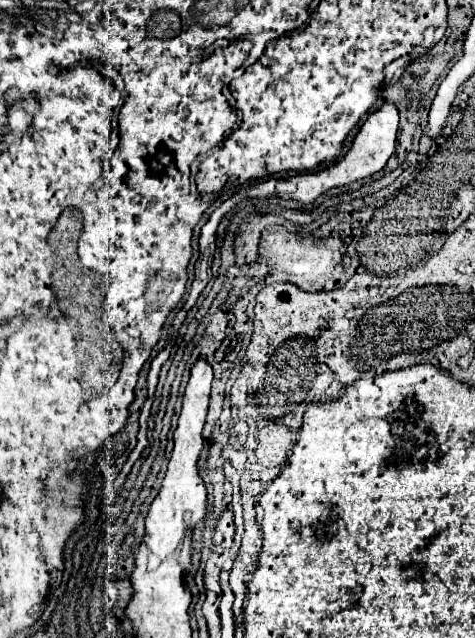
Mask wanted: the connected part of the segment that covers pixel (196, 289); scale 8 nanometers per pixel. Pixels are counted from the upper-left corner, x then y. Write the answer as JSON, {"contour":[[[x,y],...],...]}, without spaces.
{"contour":[[[194,280],[192,282],[192,286],[191,286],[190,293],[188,295],[188,298],[185,301],[185,304],[182,307],[182,309],[178,312],[178,313],[181,313],[181,311],[183,311],[183,309],[185,309],[185,311],[183,311],[183,320],[186,318],[188,311],[193,306],[195,306],[198,297],[200,296],[200,294],[202,293],[202,291],[206,287],[206,285],[207,285],[207,283],[200,281],[200,280]]]}

